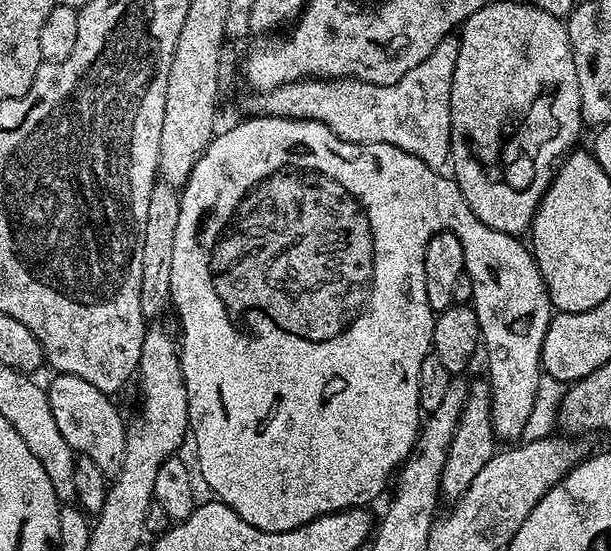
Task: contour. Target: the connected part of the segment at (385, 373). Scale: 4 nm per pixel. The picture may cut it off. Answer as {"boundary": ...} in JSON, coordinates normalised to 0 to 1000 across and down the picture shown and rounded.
{"boundary":[[[421,209],[399,216],[406,218],[383,227],[381,232],[370,234],[367,241],[362,238],[358,243],[349,245],[347,256],[340,261],[340,270],[321,289],[321,299],[311,309],[308,327],[293,343],[291,410],[285,417],[285,461],[278,466],[278,552],[280,557],[288,557],[288,574],[295,579],[296,610],[291,610],[291,637],[295,641],[295,670],[304,704],[304,722],[308,724],[308,782],[311,799],[321,804],[321,835],[327,840],[327,864],[340,877],[340,886],[347,891],[342,895],[370,918],[376,918],[376,926],[383,926],[390,933],[390,940],[409,947],[409,955],[422,955],[422,962],[435,962],[437,966],[466,966],[468,962],[481,962],[488,955],[501,955],[507,947],[514,947],[514,940],[522,936],[558,929],[561,922],[607,917],[607,907],[633,882],[635,869],[638,869],[638,878],[650,851],[673,829],[681,809],[682,789],[691,775],[691,750],[684,730],[684,677],[691,673],[691,657],[707,639],[707,590],[710,586],[710,568],[697,541],[694,470],[704,432],[718,421],[743,423],[750,439],[759,436],[758,450],[792,450],[792,486],[805,486],[805,515],[799,515],[799,530],[805,530],[805,544],[812,544],[812,603],[805,603],[805,610],[812,610],[812,766],[807,773],[813,800],[849,800],[861,779],[867,748],[874,742],[876,717],[881,711],[881,697],[887,681],[889,615],[894,613],[895,593],[900,592],[907,572],[903,544],[897,537],[890,506],[881,490],[877,470],[872,468],[866,445],[859,437],[856,443],[856,434],[851,428],[836,428],[822,417],[809,417],[802,410],[795,410],[795,403],[789,403],[789,396],[782,396],[782,388],[776,388],[776,381],[769,381],[756,345],[748,338],[738,318],[697,301],[697,294],[691,294],[691,287],[678,287],[678,279],[664,279],[664,272],[658,272],[651,265],[566,258],[560,250],[553,250],[553,243],[547,243],[538,232],[527,229],[527,221],[514,221],[512,218],[476,218],[466,211]]]}

